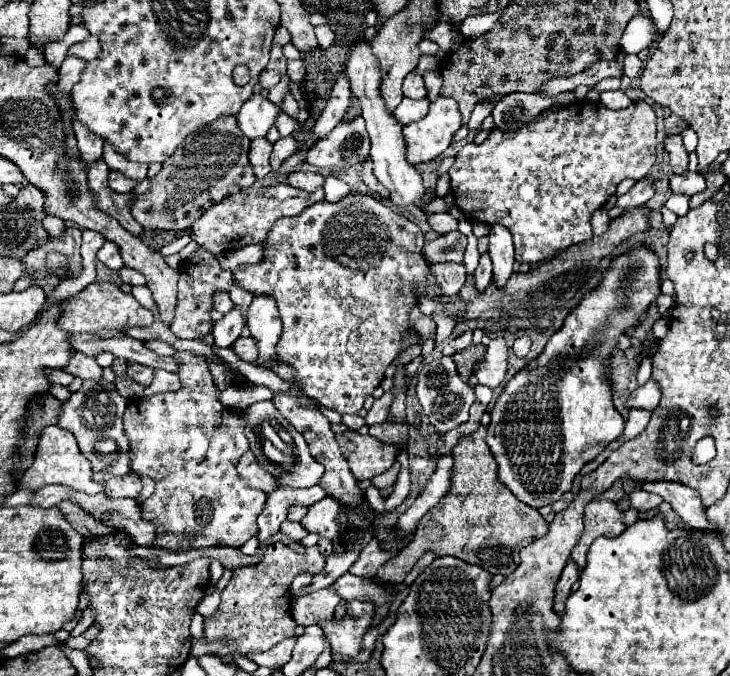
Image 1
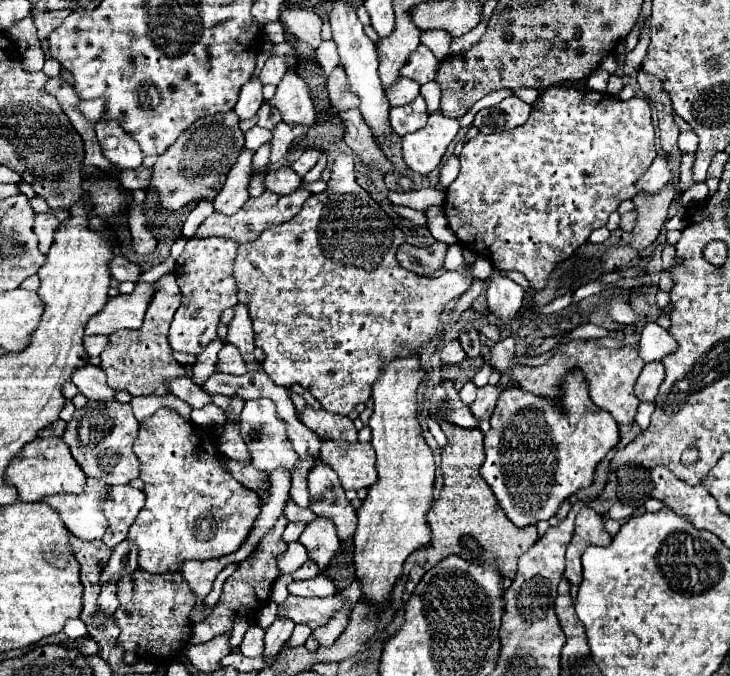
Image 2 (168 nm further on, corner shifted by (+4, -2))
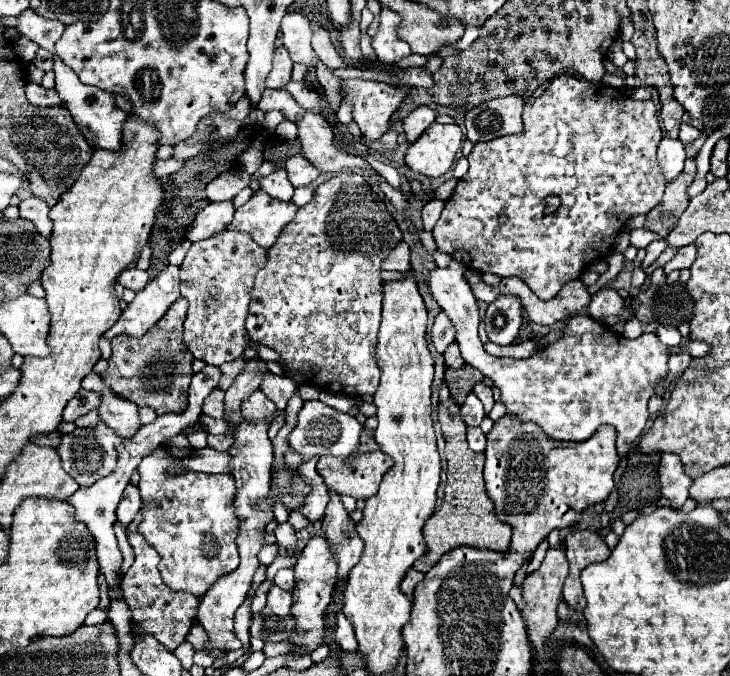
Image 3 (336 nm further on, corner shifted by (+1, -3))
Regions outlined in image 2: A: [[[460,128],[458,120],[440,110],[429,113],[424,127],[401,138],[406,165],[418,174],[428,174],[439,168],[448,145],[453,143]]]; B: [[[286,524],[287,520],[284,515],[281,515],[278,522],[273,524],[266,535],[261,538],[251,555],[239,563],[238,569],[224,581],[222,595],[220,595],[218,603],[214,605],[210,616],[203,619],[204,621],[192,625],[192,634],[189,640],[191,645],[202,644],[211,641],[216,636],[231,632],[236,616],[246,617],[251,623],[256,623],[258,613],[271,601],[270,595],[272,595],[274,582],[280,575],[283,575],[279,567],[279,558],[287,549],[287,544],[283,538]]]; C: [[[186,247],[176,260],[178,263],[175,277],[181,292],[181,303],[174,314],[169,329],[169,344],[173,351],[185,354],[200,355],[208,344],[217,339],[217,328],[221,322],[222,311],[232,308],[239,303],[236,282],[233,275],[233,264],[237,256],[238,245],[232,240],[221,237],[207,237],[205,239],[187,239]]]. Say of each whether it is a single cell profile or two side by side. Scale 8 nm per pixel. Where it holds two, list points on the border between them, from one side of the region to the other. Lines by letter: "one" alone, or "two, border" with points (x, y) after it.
A: one
B: one
C: one

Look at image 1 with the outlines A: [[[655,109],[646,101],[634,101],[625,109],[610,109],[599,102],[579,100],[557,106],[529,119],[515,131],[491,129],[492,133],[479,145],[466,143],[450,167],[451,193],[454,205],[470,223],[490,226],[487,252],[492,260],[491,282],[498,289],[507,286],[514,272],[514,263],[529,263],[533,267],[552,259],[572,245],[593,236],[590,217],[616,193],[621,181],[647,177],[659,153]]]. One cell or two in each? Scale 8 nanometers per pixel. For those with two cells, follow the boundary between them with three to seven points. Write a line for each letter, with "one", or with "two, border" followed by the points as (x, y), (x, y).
A: two, border (490, 226), (492, 224), (501, 224), (511, 235), (515, 260)

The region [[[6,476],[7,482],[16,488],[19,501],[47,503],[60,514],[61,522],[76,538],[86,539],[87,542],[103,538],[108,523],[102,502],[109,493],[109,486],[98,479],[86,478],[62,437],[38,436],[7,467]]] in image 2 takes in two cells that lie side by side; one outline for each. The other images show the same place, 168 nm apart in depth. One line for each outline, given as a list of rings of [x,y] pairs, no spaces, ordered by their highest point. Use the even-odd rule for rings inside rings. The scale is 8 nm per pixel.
[[[39,437],[24,447],[24,452],[16,457],[6,470],[7,482],[14,486],[18,500],[41,502],[42,498],[59,494],[79,494],[84,492],[86,475],[81,470],[72,452],[62,437]]]
[[[87,478],[84,492],[47,496],[41,502],[60,514],[61,522],[76,538],[93,542],[101,540],[107,530],[102,502],[109,493],[108,488],[108,484],[98,479]]]

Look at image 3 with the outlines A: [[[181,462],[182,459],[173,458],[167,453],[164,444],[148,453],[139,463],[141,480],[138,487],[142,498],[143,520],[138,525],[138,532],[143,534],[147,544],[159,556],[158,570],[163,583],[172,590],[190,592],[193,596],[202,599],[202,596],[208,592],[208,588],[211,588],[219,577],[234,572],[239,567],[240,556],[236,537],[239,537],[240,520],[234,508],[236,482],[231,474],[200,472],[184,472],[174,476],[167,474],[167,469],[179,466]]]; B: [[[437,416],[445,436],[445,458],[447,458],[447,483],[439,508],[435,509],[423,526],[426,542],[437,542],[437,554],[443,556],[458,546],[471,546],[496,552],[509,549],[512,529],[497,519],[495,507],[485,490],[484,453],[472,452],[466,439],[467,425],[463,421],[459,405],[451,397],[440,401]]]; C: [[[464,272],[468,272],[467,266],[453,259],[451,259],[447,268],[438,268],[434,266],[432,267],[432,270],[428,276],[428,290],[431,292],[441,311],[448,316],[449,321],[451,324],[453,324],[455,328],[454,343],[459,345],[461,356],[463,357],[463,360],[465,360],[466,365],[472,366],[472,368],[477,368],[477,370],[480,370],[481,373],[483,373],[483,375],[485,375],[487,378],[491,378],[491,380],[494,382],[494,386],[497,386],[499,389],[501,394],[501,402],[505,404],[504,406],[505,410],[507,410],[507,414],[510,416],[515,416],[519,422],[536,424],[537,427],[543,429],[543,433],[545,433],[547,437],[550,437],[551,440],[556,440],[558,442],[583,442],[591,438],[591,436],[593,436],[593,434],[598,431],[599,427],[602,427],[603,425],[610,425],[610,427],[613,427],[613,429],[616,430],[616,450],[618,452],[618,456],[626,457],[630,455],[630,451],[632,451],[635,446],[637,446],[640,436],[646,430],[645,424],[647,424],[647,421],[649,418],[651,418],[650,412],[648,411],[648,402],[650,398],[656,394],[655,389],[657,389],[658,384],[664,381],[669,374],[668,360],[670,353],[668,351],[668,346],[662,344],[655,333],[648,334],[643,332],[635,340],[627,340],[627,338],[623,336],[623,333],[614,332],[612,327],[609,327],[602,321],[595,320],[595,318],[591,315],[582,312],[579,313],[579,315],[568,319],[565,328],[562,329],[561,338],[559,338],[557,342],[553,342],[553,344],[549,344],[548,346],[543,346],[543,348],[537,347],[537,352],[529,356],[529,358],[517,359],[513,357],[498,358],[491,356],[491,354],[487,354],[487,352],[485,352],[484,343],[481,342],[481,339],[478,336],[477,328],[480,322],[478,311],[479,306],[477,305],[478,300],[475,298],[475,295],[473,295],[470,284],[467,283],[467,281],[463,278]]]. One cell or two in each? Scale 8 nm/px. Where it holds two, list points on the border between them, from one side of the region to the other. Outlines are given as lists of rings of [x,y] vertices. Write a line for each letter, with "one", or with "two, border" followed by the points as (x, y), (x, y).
A: one
B: one
C: one

